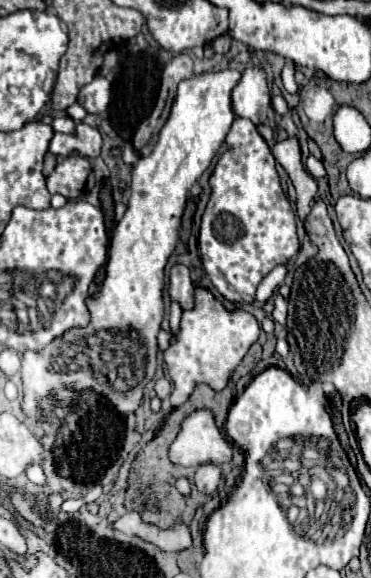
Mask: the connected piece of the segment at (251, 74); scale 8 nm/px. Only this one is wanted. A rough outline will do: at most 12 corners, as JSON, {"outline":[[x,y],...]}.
{"outline":[[260,66],[232,90],[236,116],[266,120],[270,90]]}

